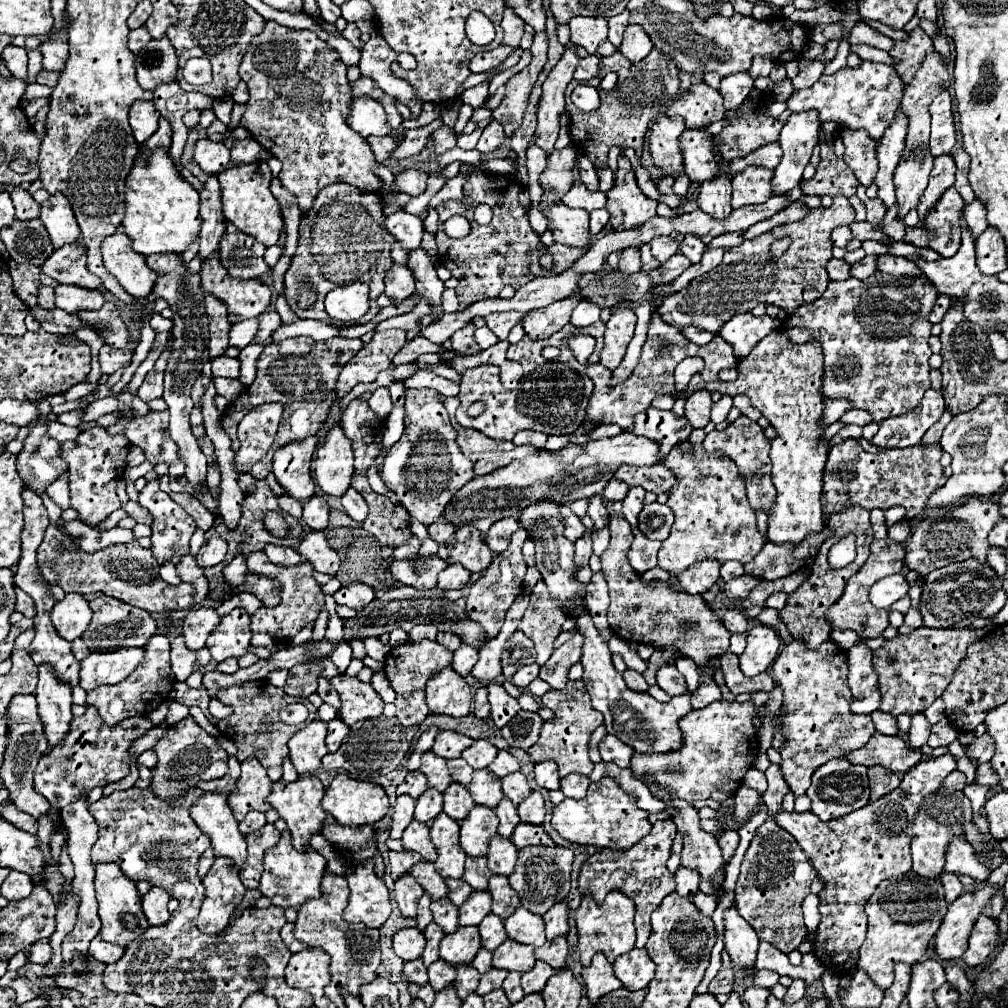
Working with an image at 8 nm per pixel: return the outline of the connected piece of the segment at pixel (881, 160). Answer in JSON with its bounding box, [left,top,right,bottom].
[874,109,908,209]

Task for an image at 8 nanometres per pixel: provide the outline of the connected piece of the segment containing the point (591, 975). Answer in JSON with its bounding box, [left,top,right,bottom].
[582,953,622,1003]

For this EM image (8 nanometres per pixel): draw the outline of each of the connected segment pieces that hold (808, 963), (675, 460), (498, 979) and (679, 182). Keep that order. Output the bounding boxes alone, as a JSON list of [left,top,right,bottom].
[[788,951,824,985],[658,429,766,575],[476,967,508,995],[674,173,690,207]]

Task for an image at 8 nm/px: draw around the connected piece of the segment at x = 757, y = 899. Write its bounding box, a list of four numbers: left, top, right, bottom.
[736,765,812,953]

